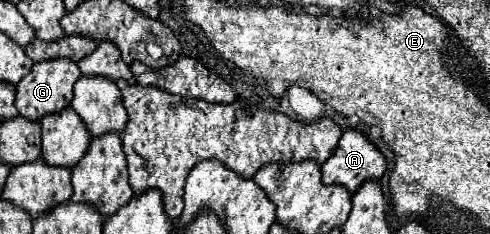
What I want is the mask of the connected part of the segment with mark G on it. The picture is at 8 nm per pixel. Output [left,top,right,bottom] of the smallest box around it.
[16,57,80,121]

